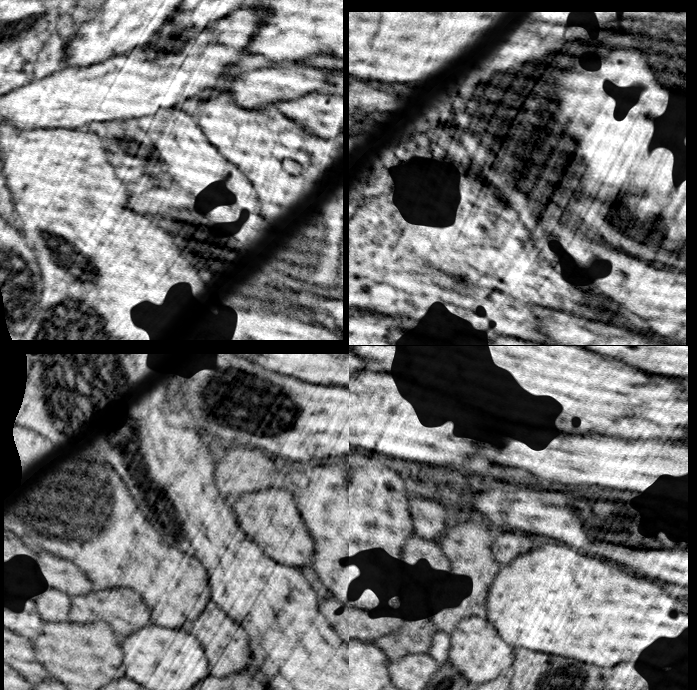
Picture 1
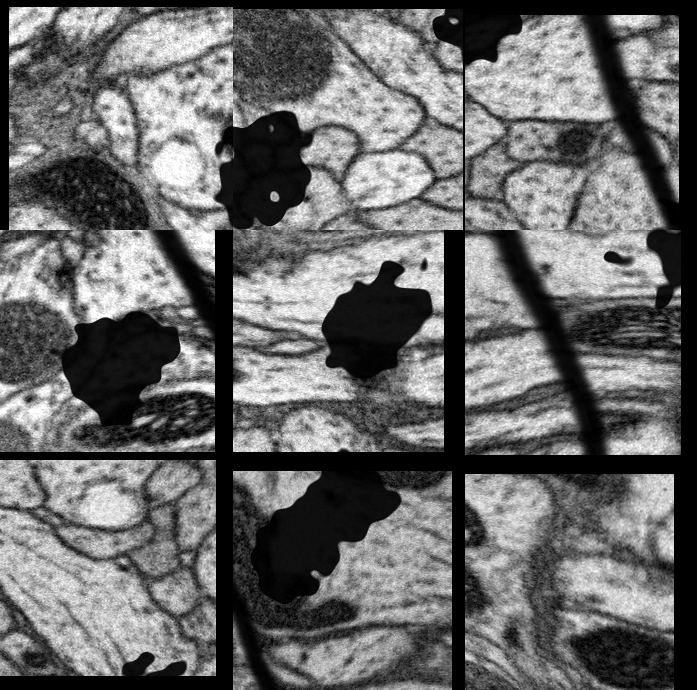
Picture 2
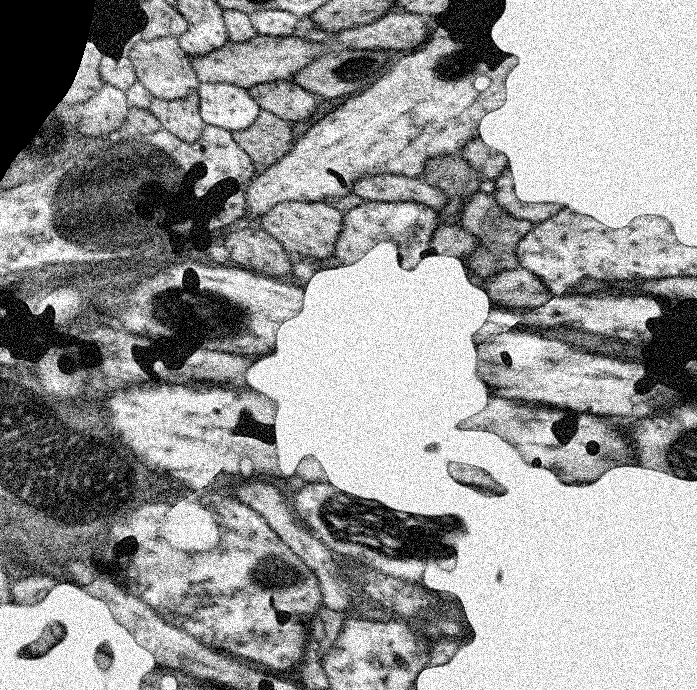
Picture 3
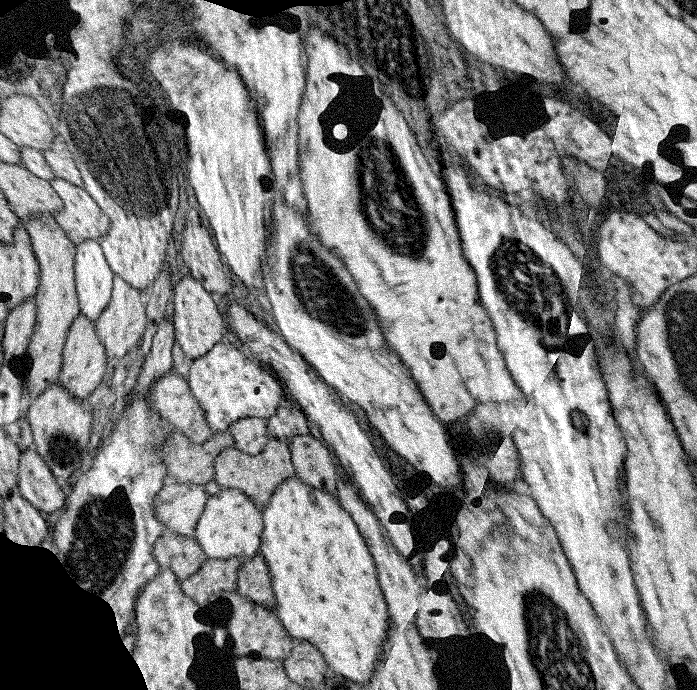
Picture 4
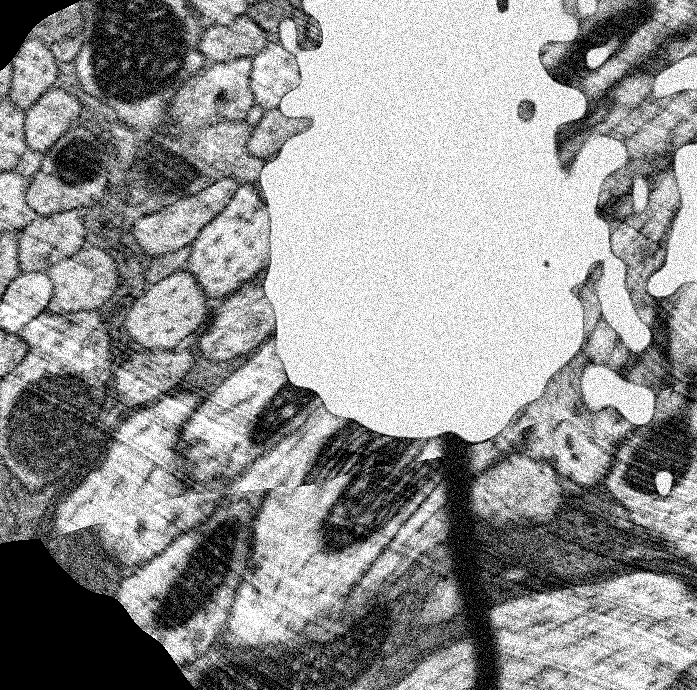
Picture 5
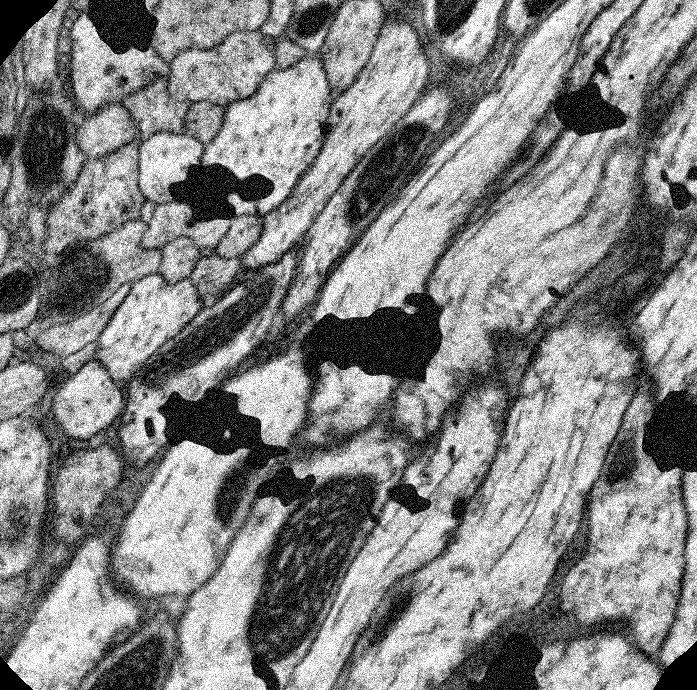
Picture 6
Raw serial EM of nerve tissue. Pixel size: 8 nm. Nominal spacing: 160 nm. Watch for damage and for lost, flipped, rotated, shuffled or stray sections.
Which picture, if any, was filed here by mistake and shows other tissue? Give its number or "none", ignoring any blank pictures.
none

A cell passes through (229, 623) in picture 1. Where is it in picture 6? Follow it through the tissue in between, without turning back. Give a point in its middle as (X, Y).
(14, 389)

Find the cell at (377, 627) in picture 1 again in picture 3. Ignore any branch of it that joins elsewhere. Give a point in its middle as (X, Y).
(388, 186)

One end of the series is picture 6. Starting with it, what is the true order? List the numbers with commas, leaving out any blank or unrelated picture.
6, 5, 4, 3, 2, 1

